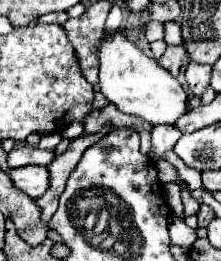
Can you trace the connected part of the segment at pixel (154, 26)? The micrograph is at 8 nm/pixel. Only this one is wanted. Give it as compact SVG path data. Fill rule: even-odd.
M149 22L149 26L147 26L147 30L145 30L145 38L149 40L149 42L155 42L155 40L161 40L163 38L163 24L161 22Z

